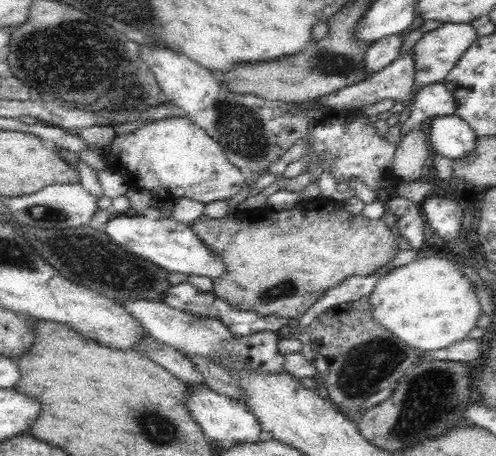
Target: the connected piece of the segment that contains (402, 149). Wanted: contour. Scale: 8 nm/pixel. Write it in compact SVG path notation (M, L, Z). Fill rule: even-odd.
M425 123L414 127L394 151L392 171L398 183L416 182L424 174L431 149Z

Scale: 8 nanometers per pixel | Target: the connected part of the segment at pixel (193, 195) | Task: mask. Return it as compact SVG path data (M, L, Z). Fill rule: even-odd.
M188 116L146 123L128 134L116 135L111 145L104 151L103 156L107 169L116 171L122 176L128 189L144 188L162 202L187 198L208 204L214 200L234 196L246 183L246 178L241 175L240 169L226 159L225 151L218 141L214 140Z

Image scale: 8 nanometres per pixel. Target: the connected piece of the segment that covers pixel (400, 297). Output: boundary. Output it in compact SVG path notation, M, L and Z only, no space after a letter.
M440 256L422 258L422 260L416 260L388 271L376 280L367 297L373 323L381 326L386 332L390 332L395 338L406 342L410 348L418 352L440 350L456 340L462 340L466 332L474 326L480 314L480 306L470 288L470 282L454 266L453 260L440 258Z

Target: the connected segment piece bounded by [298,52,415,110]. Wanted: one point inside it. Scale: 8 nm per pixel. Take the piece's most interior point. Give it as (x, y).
(396, 81)

